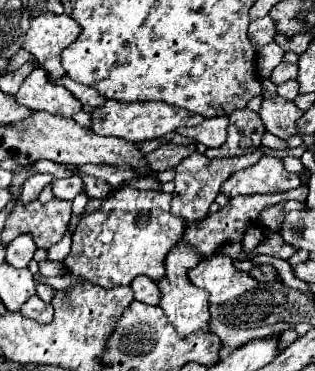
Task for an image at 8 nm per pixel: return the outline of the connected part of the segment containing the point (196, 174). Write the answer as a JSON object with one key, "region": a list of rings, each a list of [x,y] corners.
{"region":[[[194,152],[192,156],[188,156],[186,160],[180,160],[180,164],[176,166],[176,178],[174,178],[174,184],[176,184],[176,190],[174,190],[174,198],[172,198],[172,210],[174,214],[182,216],[186,220],[186,224],[190,222],[196,222],[196,220],[202,220],[208,216],[208,208],[210,204],[214,202],[216,194],[220,192],[220,184],[236,170],[242,170],[242,168],[248,168],[252,164],[256,164],[260,160],[260,152],[252,152],[252,154],[246,154],[246,156],[234,156],[234,158],[206,158],[204,154],[200,152]]]}

